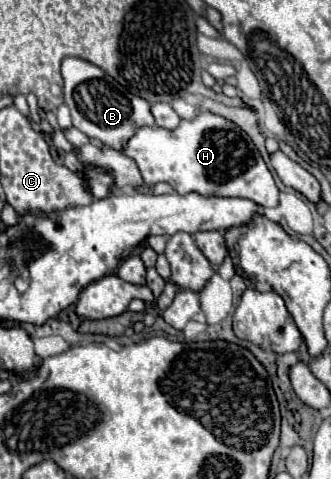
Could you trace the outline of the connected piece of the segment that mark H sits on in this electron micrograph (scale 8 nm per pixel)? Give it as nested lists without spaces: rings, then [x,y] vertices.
[[[199,112],[195,120],[183,120],[175,130],[137,130],[123,154],[139,164],[149,188],[157,182],[167,182],[179,194],[197,192],[203,196],[235,196],[253,200],[263,208],[279,204],[279,188],[251,138],[233,122],[211,112]]]

